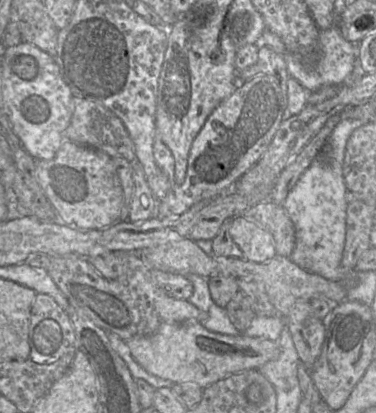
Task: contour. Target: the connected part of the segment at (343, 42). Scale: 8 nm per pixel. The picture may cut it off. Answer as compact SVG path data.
M336 24L329 29L319 31L320 58L316 63L306 63L296 54L288 52L282 40L267 30L262 33L257 44L267 46L281 54L286 61L289 76L298 80L308 92L317 91L324 85L343 85L354 70L355 58L359 57L358 44L346 40Z

